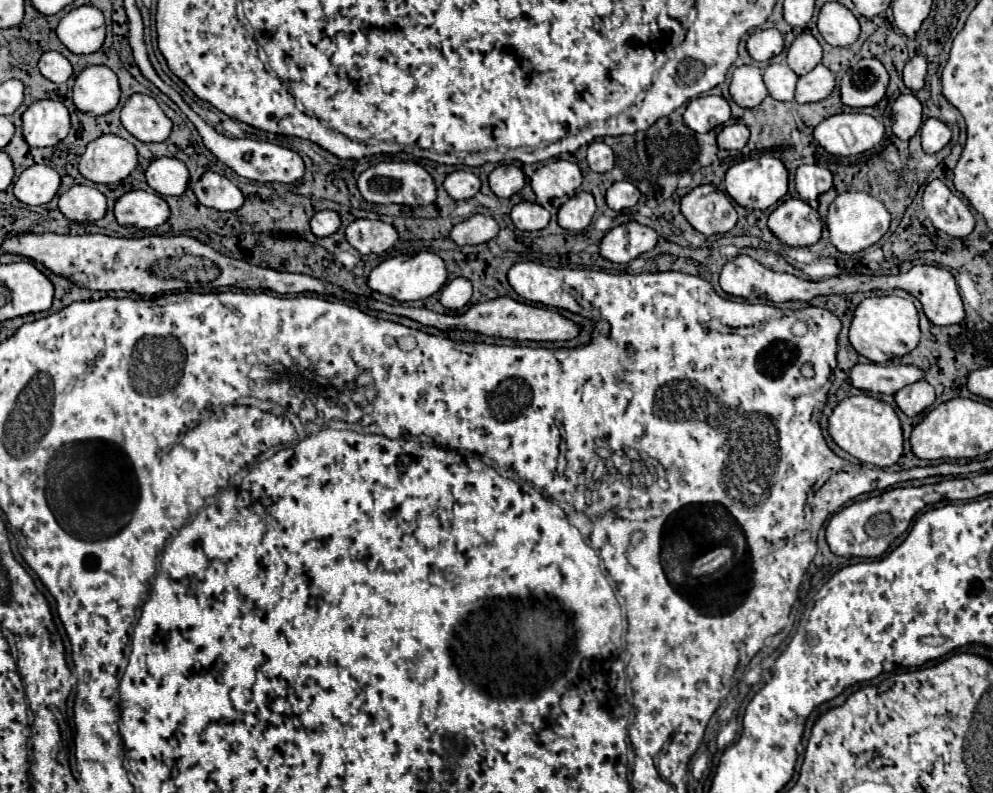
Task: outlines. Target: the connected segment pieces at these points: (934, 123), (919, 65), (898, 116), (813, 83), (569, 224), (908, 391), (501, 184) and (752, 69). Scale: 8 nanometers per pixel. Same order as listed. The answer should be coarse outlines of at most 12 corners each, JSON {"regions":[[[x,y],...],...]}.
{"regions":[[[938,118],[922,126],[922,148],[936,154],[950,142],[952,128]],[[924,56],[904,66],[904,84],[912,92],[924,88],[928,72]],[[902,94],[892,106],[892,132],[910,140],[922,124],[922,104]],[[818,64],[798,78],[796,102],[820,102],[836,86],[834,74]],[[578,192],[558,210],[564,230],[582,232],[596,212],[594,196]],[[918,380],[898,390],[894,400],[906,416],[934,402],[934,388]],[[514,164],[496,166],[490,188],[498,198],[510,198],[526,184]],[[756,66],[732,74],[730,96],[742,108],[758,106],[768,88]]]}

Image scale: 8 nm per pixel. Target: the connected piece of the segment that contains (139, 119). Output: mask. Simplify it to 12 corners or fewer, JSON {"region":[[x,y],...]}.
{"region":[[132,94],[122,126],[140,142],[164,142],[172,122],[154,98]]}

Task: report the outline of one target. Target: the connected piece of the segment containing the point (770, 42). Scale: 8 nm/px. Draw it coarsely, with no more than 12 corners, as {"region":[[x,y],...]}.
{"region":[[776,28],[748,38],[752,60],[766,62],[784,50]]}

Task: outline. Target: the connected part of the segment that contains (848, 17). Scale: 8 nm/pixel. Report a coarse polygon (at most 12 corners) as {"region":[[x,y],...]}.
{"region":[[828,2],[818,30],[830,46],[852,46],[860,24],[846,6]]}

